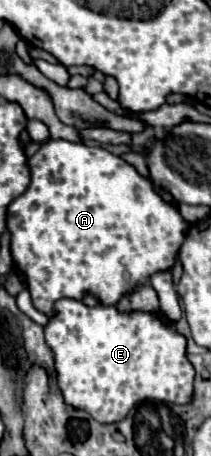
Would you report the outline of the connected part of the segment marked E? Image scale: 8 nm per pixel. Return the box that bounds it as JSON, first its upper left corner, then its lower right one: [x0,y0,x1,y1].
[44,299,194,425]

